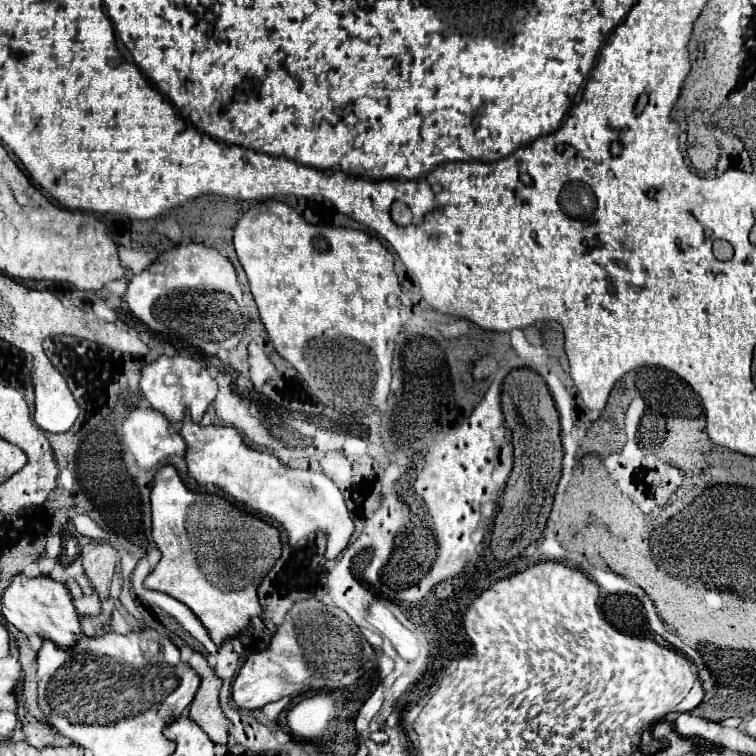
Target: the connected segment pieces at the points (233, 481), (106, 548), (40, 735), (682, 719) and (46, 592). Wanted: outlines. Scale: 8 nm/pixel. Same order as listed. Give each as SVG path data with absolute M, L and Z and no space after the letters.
M185 415L179 433L187 443L185 461L189 475L199 485L213 483L233 499L259 511L259 515L273 519L275 525L283 527L289 533L291 545L319 529L327 535L327 559L337 557L347 547L353 533L353 521L349 517L341 491L337 491L337 485L329 477L323 473L283 467L273 455L249 449L233 427L201 427L199 423L193 423L189 415Z
M89 543L81 547L81 559L83 559L85 575L89 577L91 585L95 587L103 603L99 625L107 627L111 619L111 611L113 611L113 599L109 597L109 585L111 585L115 565L117 565L117 551L109 543Z
M23 709L19 711L19 721L21 721L21 727L23 727L23 733L25 733L25 739L41 749L41 747L47 747L47 745L53 745L55 741L55 731L53 727L45 725L45 723L39 723L37 719L33 719L29 713L25 713Z
M679 713L677 721L675 721L675 731L683 737L703 737L709 741L711 729L713 729L713 723L701 719L701 717L693 717L691 713Z
M23 573L15 575L3 593L1 615L11 625L15 625L21 633L25 635L37 633L65 649L73 647L73 643L77 643L81 637L81 625L79 625L79 617L73 607L69 589L63 583L53 581L47 575L39 575L39 577L27 577Z

